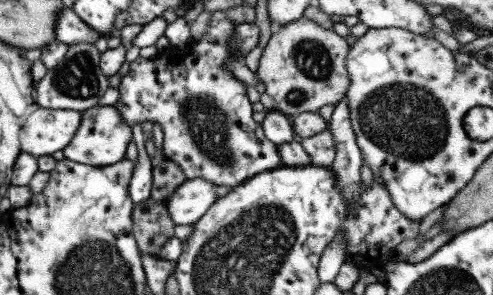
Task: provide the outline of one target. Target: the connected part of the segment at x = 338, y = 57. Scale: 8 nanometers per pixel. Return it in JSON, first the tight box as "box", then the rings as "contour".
{"box":[257,17,350,117],"contour":[[[306,17],[272,31],[257,69],[265,92],[274,99],[276,110],[295,117],[307,112],[318,112],[326,104],[337,104],[348,92],[350,78],[346,61],[349,37],[325,29]]]}

